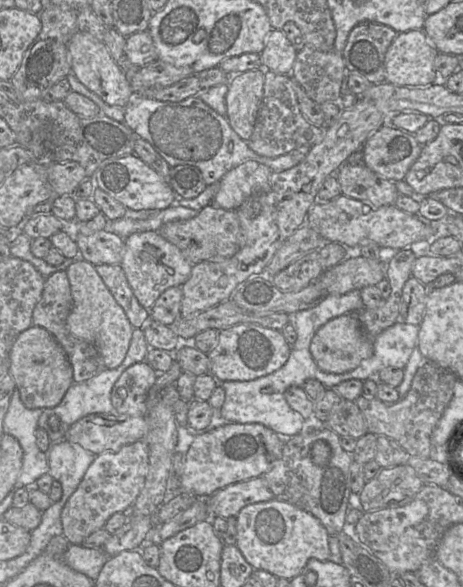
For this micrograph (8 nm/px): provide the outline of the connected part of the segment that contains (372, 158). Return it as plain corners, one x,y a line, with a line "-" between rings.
386,123
364,143
364,164
388,180
404,180
420,156
422,147
414,134

